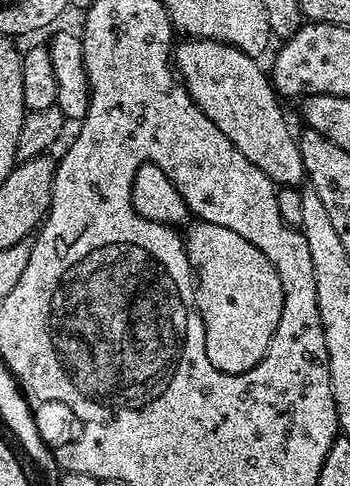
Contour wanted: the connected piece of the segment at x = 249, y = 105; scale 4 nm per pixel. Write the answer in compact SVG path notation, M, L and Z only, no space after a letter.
M186 38L183 41L173 49L172 64L194 105L274 185L301 185L306 171L295 133L290 133L290 124L278 105L280 97L274 91L271 77L262 73L259 61L219 40Z

